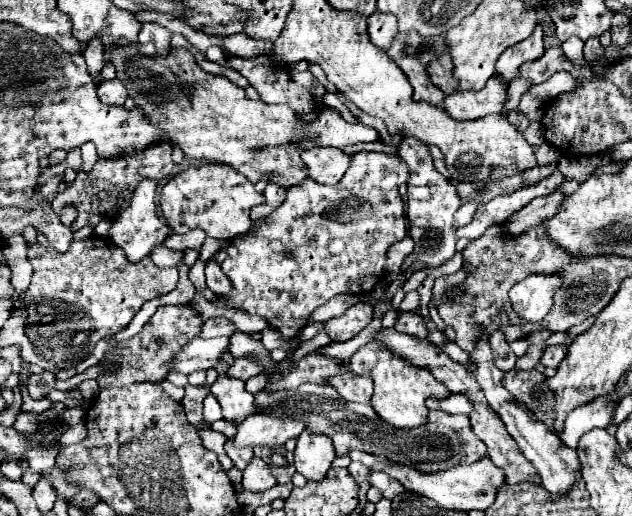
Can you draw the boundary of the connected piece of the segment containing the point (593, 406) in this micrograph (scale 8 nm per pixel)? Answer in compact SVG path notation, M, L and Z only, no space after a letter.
M596 399L596 401L590 401L586 405L580 405L578 409L574 409L568 417L566 417L566 423L564 423L564 431L558 433L560 441L566 445L566 447L572 447L576 449L578 445L578 439L594 429L594 427L606 427L612 419L612 405L606 403L604 399Z

